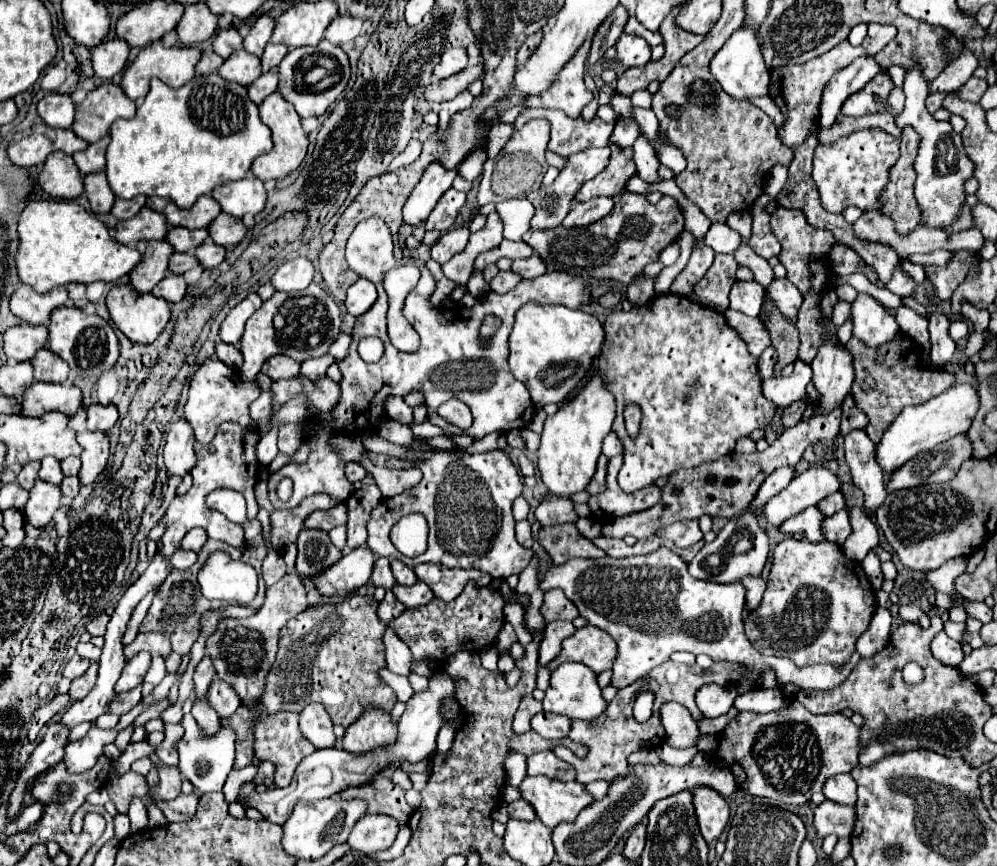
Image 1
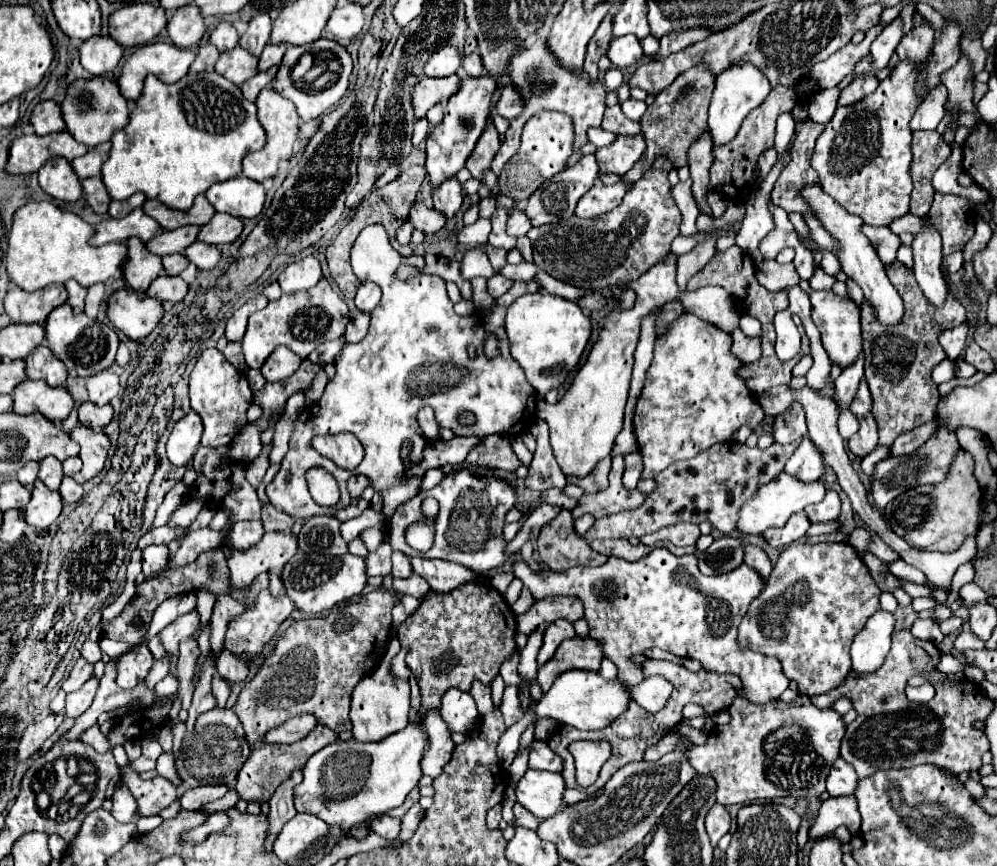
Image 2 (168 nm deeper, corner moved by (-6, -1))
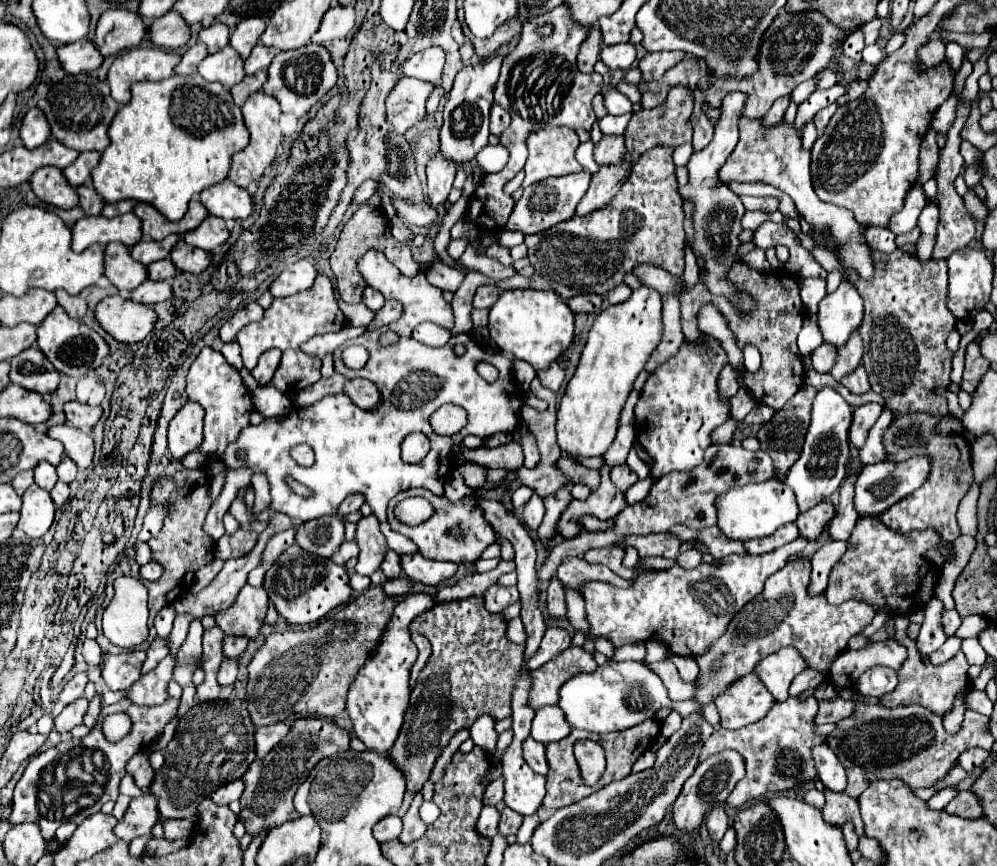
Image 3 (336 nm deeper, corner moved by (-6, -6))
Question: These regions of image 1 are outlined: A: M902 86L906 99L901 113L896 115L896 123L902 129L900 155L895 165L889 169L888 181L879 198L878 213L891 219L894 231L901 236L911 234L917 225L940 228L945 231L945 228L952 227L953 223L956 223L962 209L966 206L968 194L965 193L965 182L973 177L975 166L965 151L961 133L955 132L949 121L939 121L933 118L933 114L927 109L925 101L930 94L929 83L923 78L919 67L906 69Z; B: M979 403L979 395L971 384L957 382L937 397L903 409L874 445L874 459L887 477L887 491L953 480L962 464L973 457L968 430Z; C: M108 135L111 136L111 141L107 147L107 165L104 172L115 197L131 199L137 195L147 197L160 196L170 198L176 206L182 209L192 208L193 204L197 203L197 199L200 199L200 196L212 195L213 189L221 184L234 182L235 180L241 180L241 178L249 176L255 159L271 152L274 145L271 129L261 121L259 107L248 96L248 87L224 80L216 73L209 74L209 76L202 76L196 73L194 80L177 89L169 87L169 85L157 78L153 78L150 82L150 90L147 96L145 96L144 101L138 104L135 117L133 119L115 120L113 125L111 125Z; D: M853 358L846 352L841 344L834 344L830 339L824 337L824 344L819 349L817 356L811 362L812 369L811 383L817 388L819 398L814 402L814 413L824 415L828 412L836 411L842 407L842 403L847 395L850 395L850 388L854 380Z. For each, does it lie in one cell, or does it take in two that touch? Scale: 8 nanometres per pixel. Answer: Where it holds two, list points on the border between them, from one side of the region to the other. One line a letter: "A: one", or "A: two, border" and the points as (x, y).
A: two, border (902, 129), (907, 124), (918, 137), (913, 162), (913, 198), (919, 224)
B: two, border (967, 433), (958, 433), (932, 449), (921, 451), (887, 478)
C: one
D: one

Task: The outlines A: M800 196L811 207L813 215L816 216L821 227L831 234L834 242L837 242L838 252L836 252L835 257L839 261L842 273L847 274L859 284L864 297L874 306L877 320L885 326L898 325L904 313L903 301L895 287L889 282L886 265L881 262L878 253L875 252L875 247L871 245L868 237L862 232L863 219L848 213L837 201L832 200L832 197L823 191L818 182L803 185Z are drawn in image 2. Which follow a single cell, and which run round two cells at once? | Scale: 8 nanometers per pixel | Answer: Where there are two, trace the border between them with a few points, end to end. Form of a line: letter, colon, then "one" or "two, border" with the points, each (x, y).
A: one

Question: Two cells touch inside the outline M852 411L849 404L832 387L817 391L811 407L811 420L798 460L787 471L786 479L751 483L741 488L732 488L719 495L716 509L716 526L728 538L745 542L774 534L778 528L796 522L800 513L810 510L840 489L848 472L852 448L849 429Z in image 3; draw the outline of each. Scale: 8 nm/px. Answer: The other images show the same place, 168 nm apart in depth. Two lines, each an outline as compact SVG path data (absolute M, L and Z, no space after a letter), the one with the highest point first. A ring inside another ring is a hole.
M832 387L817 391L811 407L811 420L798 460L787 471L784 482L795 493L800 513L810 510L825 499L829 499L840 489L848 472L852 448L849 429L852 411L849 404Z
M776 477L771 481L732 488L727 493L719 495L716 509L718 511L716 526L728 538L741 542L774 534L781 526L796 522L800 514L795 493L784 480Z

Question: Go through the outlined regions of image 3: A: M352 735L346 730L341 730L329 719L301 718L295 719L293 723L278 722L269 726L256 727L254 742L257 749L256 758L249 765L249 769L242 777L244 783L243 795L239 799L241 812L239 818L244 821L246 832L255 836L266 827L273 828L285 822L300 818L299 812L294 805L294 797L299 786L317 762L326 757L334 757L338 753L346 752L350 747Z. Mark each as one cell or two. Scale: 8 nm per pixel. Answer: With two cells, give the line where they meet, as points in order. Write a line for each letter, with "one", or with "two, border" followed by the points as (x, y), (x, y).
A: two, border (290, 723), (290, 729), (284, 740), (275, 745), (263, 757), (256, 757)

